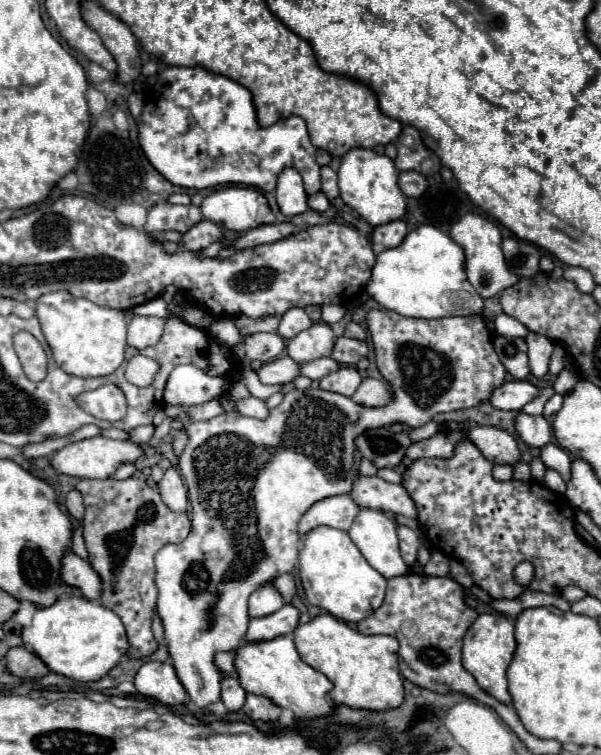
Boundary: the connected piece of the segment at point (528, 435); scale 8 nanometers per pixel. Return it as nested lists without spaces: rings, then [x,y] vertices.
[[[519,413],[515,417],[515,429],[519,433],[519,437],[529,445],[529,447],[537,447],[541,449],[545,443],[551,441],[551,427],[545,421],[543,415],[527,415],[527,413]]]

